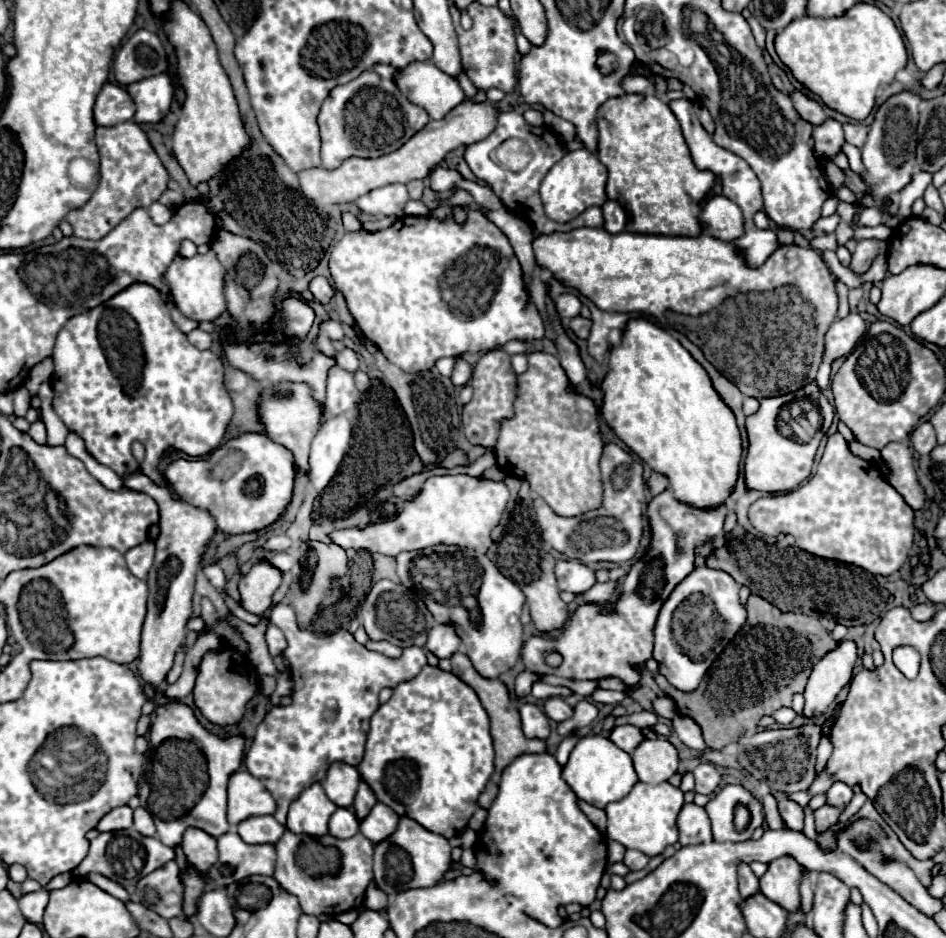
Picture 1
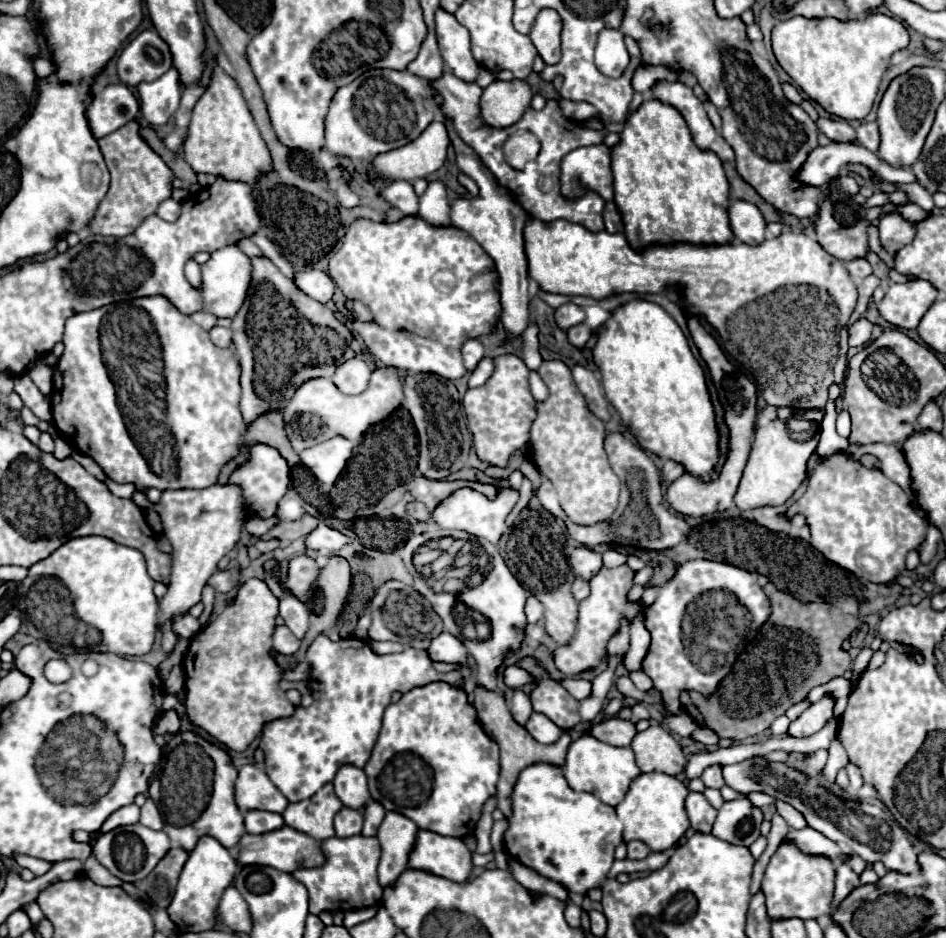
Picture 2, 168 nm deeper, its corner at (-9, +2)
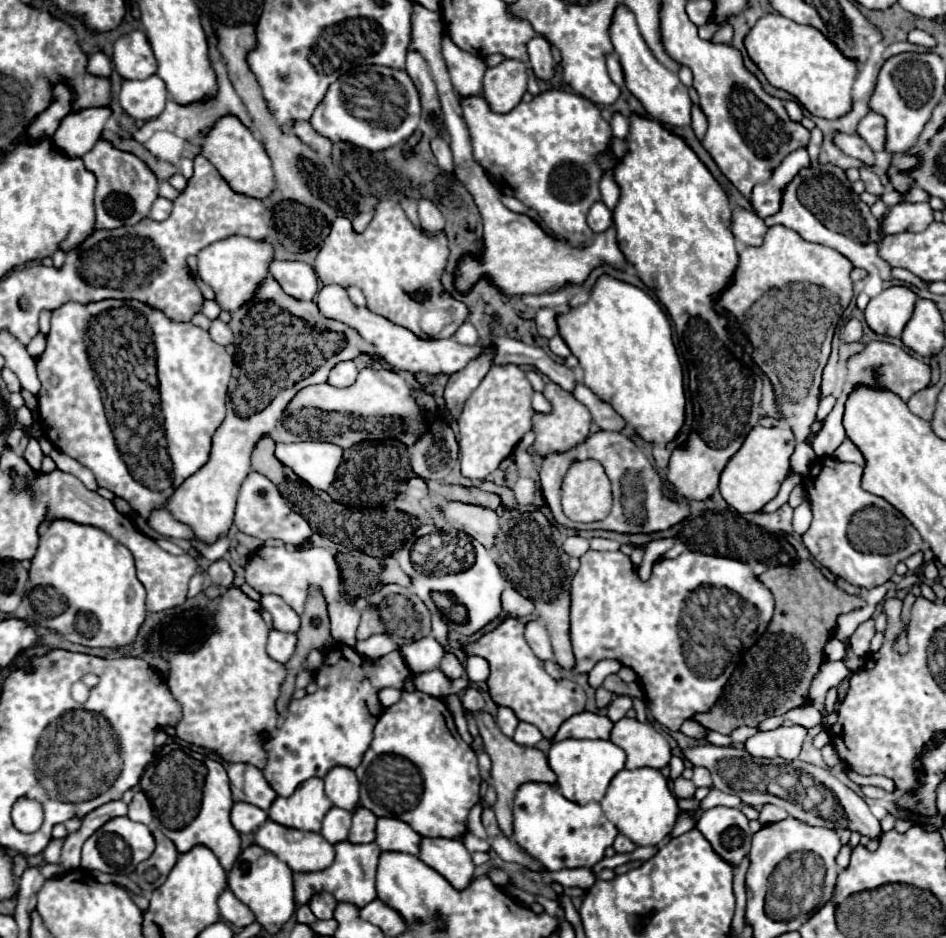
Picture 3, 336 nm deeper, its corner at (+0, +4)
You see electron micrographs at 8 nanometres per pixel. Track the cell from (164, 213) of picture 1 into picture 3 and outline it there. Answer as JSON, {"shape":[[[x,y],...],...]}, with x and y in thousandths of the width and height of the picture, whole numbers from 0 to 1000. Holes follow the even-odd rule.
{"shape":[[[167,211],[163,217],[161,217],[161,224],[159,224],[159,232],[161,235],[175,235],[182,226],[182,215],[175,213],[175,211]]]}

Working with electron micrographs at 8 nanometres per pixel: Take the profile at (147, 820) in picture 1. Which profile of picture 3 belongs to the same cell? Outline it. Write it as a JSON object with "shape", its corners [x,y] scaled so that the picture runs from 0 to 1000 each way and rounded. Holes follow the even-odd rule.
{"shape":[[[146,842],[140,851],[140,855],[135,857],[135,872],[142,876],[150,876],[150,878],[161,878],[163,874],[163,866],[159,859],[159,853],[154,851],[154,846],[150,842]]]}

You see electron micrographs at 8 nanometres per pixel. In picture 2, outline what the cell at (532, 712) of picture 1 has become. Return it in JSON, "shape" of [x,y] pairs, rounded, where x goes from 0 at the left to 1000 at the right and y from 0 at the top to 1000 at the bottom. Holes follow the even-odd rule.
{"shape":[[[563,759],[561,761],[561,765],[557,768],[555,776],[572,793],[585,793],[587,789],[591,789],[591,785],[595,780],[587,770],[582,770],[578,763],[574,763],[570,759]]]}

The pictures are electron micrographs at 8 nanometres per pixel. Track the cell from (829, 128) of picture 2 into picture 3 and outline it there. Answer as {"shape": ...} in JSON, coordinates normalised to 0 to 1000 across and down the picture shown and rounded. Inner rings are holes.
{"shape":[[[884,143],[884,156],[888,160],[892,160],[899,166],[905,166],[907,171],[911,171],[915,177],[924,177],[926,175],[926,166],[920,160],[920,156],[915,156],[915,151],[911,151],[909,145],[896,145],[896,143]]]}

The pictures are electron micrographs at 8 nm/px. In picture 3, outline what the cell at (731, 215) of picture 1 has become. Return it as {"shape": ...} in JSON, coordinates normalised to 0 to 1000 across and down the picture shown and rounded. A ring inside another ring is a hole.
{"shape":[[[780,224],[774,232],[774,247],[789,262],[805,262],[810,245],[808,235],[793,224]]]}

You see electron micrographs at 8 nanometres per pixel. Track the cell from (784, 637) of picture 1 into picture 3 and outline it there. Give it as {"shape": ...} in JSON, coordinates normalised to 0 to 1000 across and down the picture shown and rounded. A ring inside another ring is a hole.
{"shape":[[[846,595],[839,601],[814,606],[808,612],[803,612],[801,616],[816,629],[816,633],[820,638],[818,659],[816,659],[810,676],[801,682],[801,687],[797,687],[789,695],[786,706],[776,714],[772,727],[767,729],[767,736],[765,736],[763,744],[757,748],[757,753],[746,761],[734,763],[734,768],[740,770],[744,776],[761,780],[761,783],[772,783],[776,776],[782,776],[782,774],[801,774],[803,770],[808,770],[814,763],[827,763],[833,757],[854,751],[854,733],[856,733],[856,727],[863,721],[867,708],[871,706],[871,687],[882,676],[884,657],[899,652],[903,648],[915,646],[915,642],[909,635],[901,635],[901,633],[892,631],[890,627],[886,627],[884,623],[879,623],[867,610],[867,606],[863,606],[858,601],[856,595]]]}

